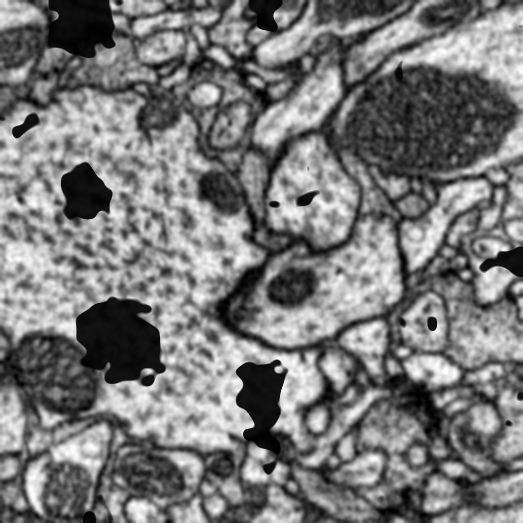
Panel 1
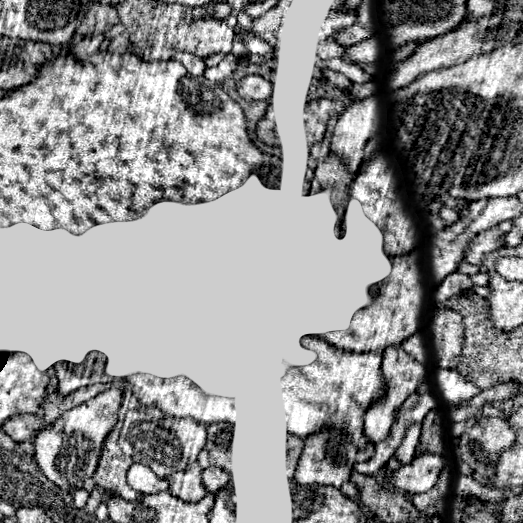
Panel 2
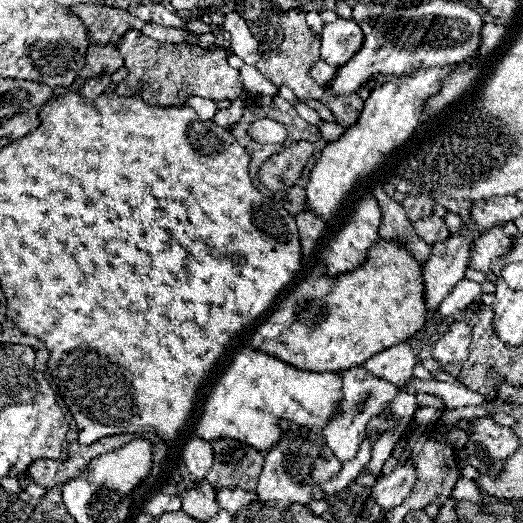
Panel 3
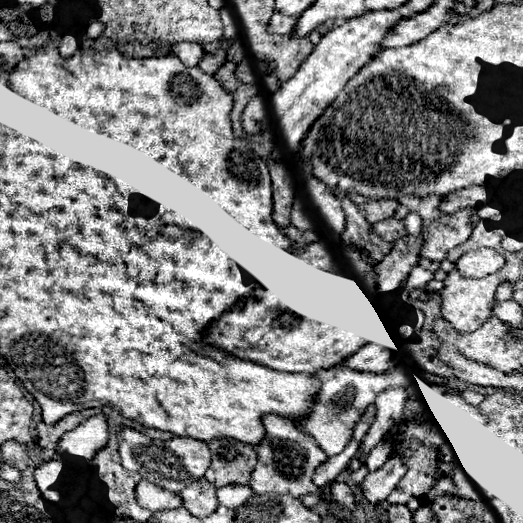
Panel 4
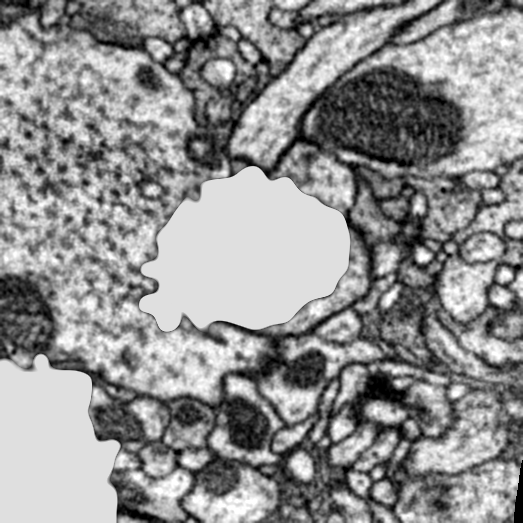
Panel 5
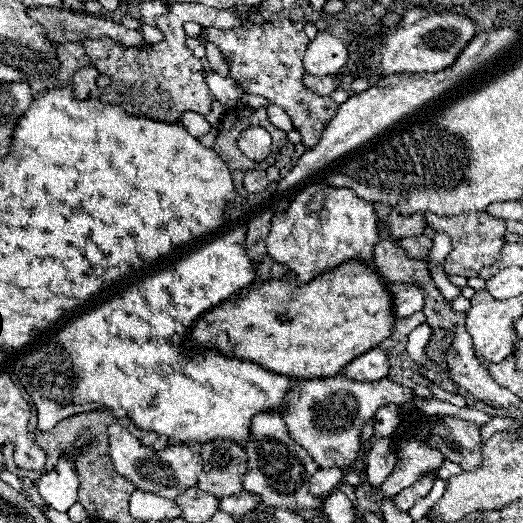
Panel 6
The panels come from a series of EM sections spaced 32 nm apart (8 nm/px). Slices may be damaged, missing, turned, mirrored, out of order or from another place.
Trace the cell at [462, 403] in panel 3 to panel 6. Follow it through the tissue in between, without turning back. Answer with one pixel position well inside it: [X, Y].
[325, 417]

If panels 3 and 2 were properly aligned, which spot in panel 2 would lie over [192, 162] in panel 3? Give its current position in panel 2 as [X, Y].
[187, 120]

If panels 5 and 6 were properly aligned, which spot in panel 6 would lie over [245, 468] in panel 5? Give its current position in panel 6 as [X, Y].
[284, 514]

